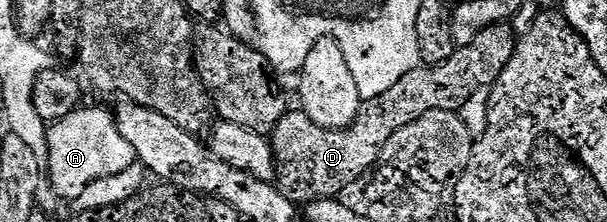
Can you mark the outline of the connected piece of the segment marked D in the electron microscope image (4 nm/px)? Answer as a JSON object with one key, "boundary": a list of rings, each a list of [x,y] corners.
{"boundary":[[[503,24],[486,28],[472,44],[457,47],[444,64],[423,64],[408,72],[408,76],[404,76],[400,84],[392,84],[384,96],[365,99],[356,120],[344,130],[320,128],[320,124],[313,122],[301,109],[291,109],[269,135],[270,145],[274,147],[274,176],[279,192],[295,204],[311,204],[342,196],[346,189],[349,191],[358,184],[353,182],[360,181],[370,169],[370,173],[375,169],[384,144],[388,144],[400,128],[420,120],[420,116],[428,112],[461,111],[461,106],[468,105],[481,90],[489,91],[514,55],[516,34],[514,38],[512,27]]]}

